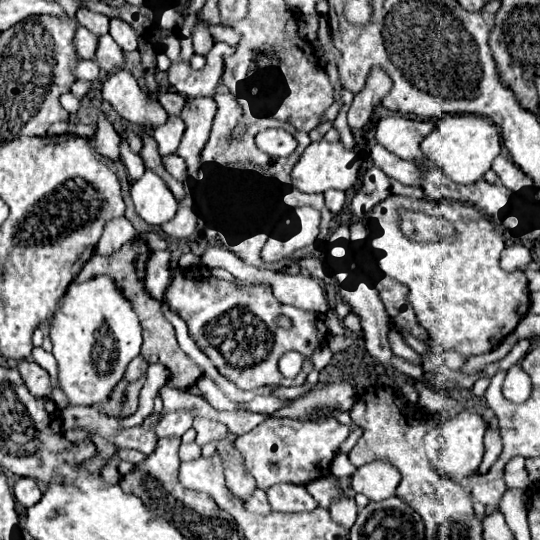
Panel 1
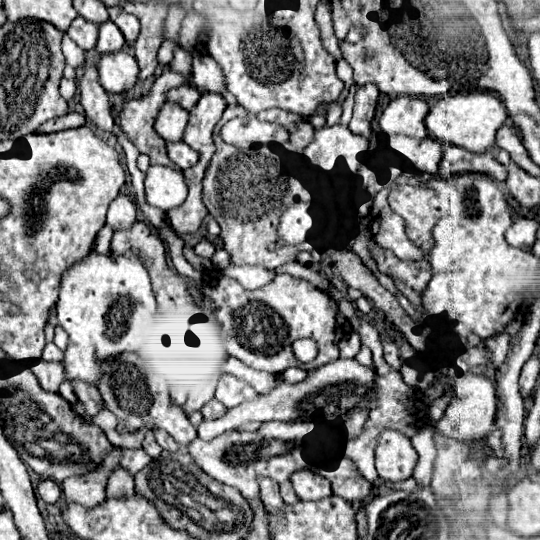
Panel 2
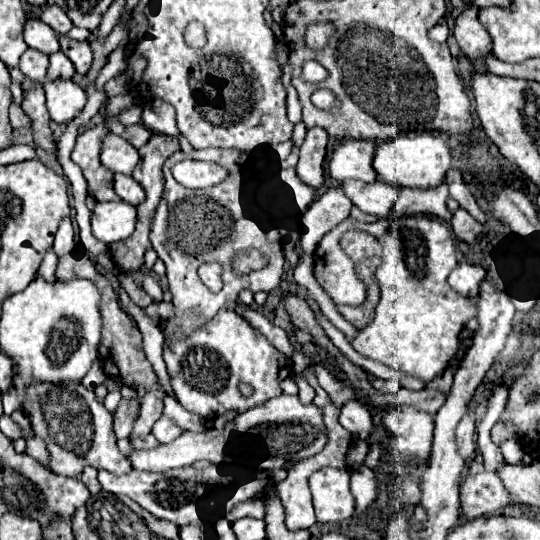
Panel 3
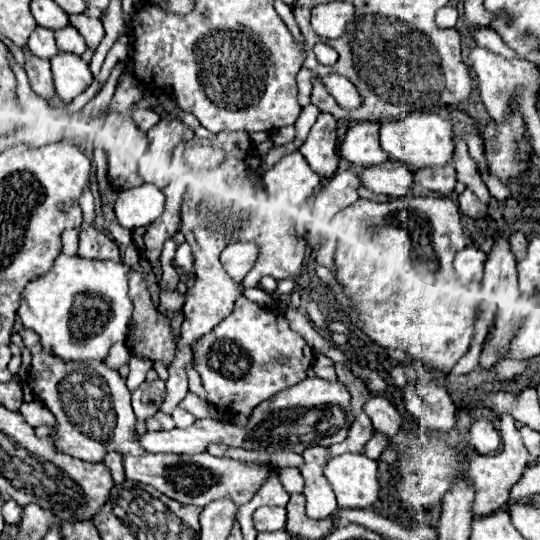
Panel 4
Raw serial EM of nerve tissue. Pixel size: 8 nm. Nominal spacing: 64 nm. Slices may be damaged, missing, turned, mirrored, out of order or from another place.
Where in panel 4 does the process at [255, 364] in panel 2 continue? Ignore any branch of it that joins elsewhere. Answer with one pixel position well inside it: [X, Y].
[254, 354]

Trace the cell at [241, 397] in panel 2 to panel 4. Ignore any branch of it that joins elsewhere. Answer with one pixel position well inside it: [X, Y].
[183, 419]

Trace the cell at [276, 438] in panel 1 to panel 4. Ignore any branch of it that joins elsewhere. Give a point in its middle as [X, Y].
[191, 480]

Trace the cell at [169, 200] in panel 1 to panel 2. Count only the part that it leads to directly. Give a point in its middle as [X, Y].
[166, 189]

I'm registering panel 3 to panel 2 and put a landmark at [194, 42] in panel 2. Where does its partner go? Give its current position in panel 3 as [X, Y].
[145, 78]

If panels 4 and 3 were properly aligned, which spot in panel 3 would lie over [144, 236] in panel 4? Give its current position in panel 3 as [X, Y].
[120, 250]

